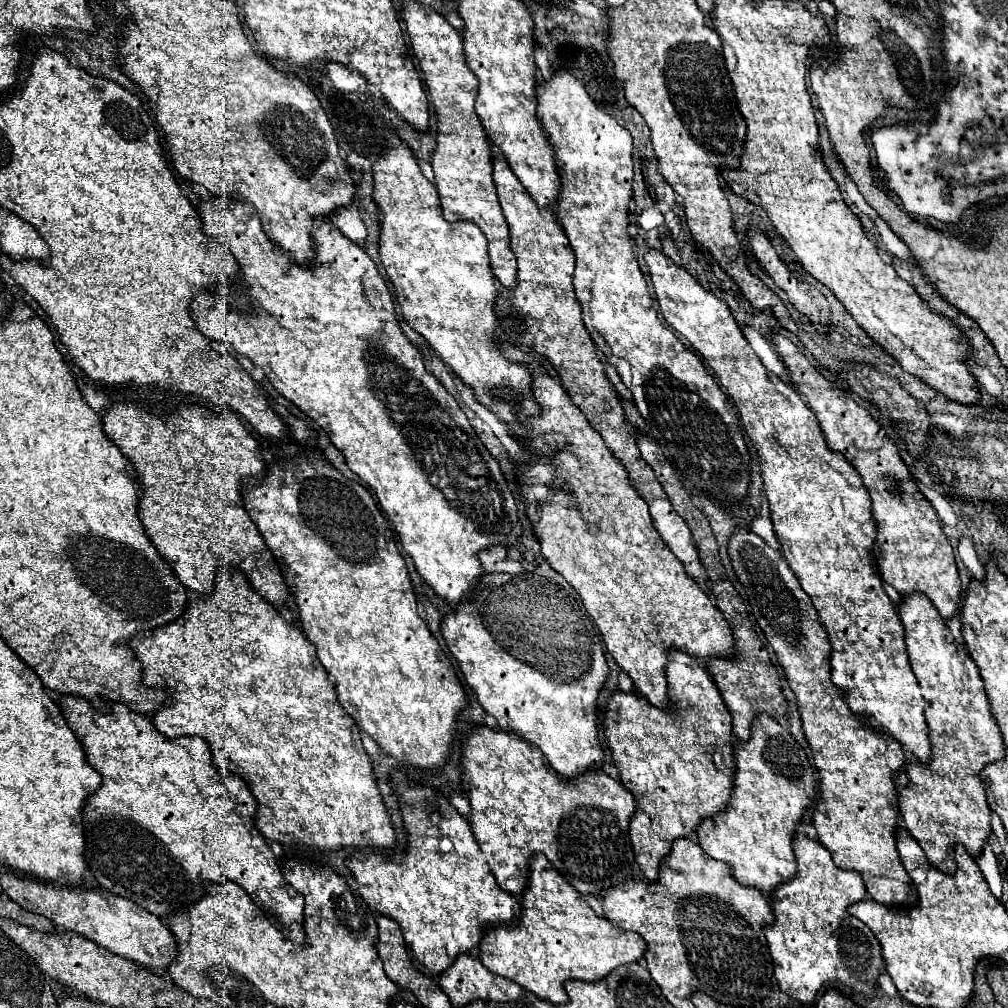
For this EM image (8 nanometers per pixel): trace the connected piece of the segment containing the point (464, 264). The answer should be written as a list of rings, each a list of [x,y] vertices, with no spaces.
[[[388,136],[386,138],[386,154],[380,156],[372,164],[372,178],[374,178],[374,192],[372,200],[382,212],[380,220],[380,254],[382,254],[382,266],[386,268],[386,274],[394,286],[394,296],[400,302],[402,316],[408,322],[408,326],[416,332],[420,332],[428,344],[442,356],[442,360],[468,384],[476,390],[476,398],[490,408],[500,422],[516,430],[516,412],[510,402],[498,400],[492,396],[492,388],[498,386],[508,386],[512,390],[522,392],[522,408],[520,416],[534,416],[538,414],[538,406],[532,398],[532,374],[524,364],[514,364],[508,362],[496,348],[496,334],[494,328],[498,326],[498,318],[492,310],[492,302],[496,300],[496,286],[494,286],[494,276],[488,266],[488,246],[486,238],[480,232],[478,226],[472,222],[456,222],[450,224],[442,218],[442,210],[438,206],[438,194],[434,184],[420,172],[416,158],[412,156],[412,150],[402,144],[400,138]]]

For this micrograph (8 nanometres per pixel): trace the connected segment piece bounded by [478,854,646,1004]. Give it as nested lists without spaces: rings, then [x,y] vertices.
[[[544,854],[532,856],[530,878],[520,898],[520,922],[514,928],[494,926],[488,930],[478,946],[480,962],[538,998],[550,1000],[552,1004],[566,1004],[564,980],[598,982],[610,970],[640,960],[646,950],[640,934],[614,926],[604,916],[601,901],[592,894],[591,907],[587,897],[556,872]]]

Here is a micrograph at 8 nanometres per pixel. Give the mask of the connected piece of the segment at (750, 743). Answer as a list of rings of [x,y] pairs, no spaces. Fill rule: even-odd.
[[[758,714],[750,726],[750,738],[746,742],[734,740],[734,762],[736,776],[734,788],[728,800],[728,808],[716,816],[708,816],[696,828],[698,844],[714,860],[722,860],[732,866],[734,876],[744,886],[754,886],[764,894],[770,894],[780,882],[790,880],[796,874],[796,858],[792,852],[792,836],[796,824],[804,814],[806,806],[816,800],[814,770],[806,758],[806,752],[798,746],[792,734],[772,716]]]

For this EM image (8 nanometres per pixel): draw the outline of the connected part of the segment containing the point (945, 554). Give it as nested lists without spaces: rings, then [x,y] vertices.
[[[772,332],[770,340],[796,390],[814,410],[828,448],[840,452],[862,476],[862,482],[872,498],[872,518],[876,522],[874,558],[880,576],[902,596],[912,592],[926,594],[942,618],[952,618],[960,610],[960,578],[954,552],[946,534],[942,532],[936,510],[916,488],[896,444],[886,436],[884,428],[868,414],[866,408],[858,406],[842,388],[832,384],[814,366],[810,366],[808,358],[798,352],[798,346],[790,338],[782,336],[780,332]]]

